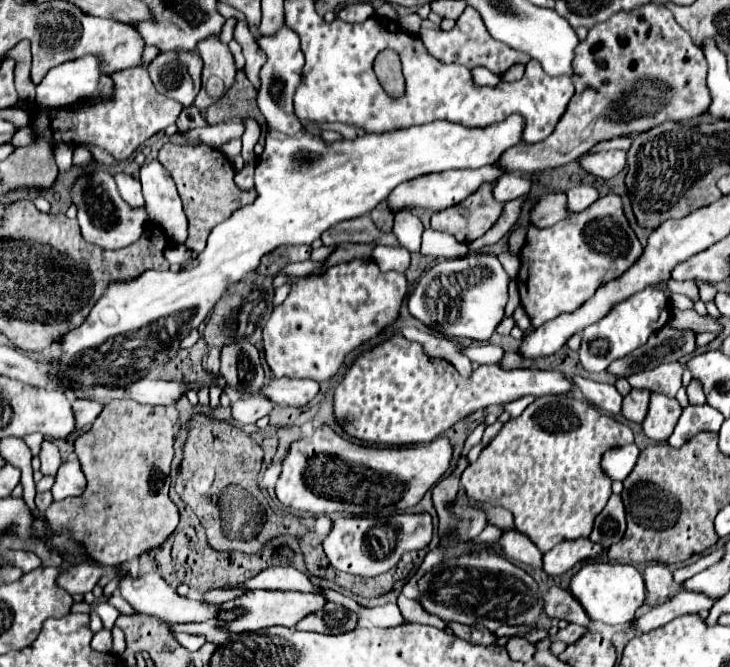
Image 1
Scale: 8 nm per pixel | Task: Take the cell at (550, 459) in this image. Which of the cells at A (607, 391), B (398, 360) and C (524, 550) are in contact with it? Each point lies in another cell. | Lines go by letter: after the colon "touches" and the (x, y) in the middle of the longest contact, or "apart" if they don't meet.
A: touches (598, 408)
B: touches (552, 394)
C: touches (530, 539)

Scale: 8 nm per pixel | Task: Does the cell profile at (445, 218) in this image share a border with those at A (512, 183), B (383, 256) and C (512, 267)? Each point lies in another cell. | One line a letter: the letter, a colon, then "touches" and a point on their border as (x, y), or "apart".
A: touches (494, 195)
B: apart
C: apart

